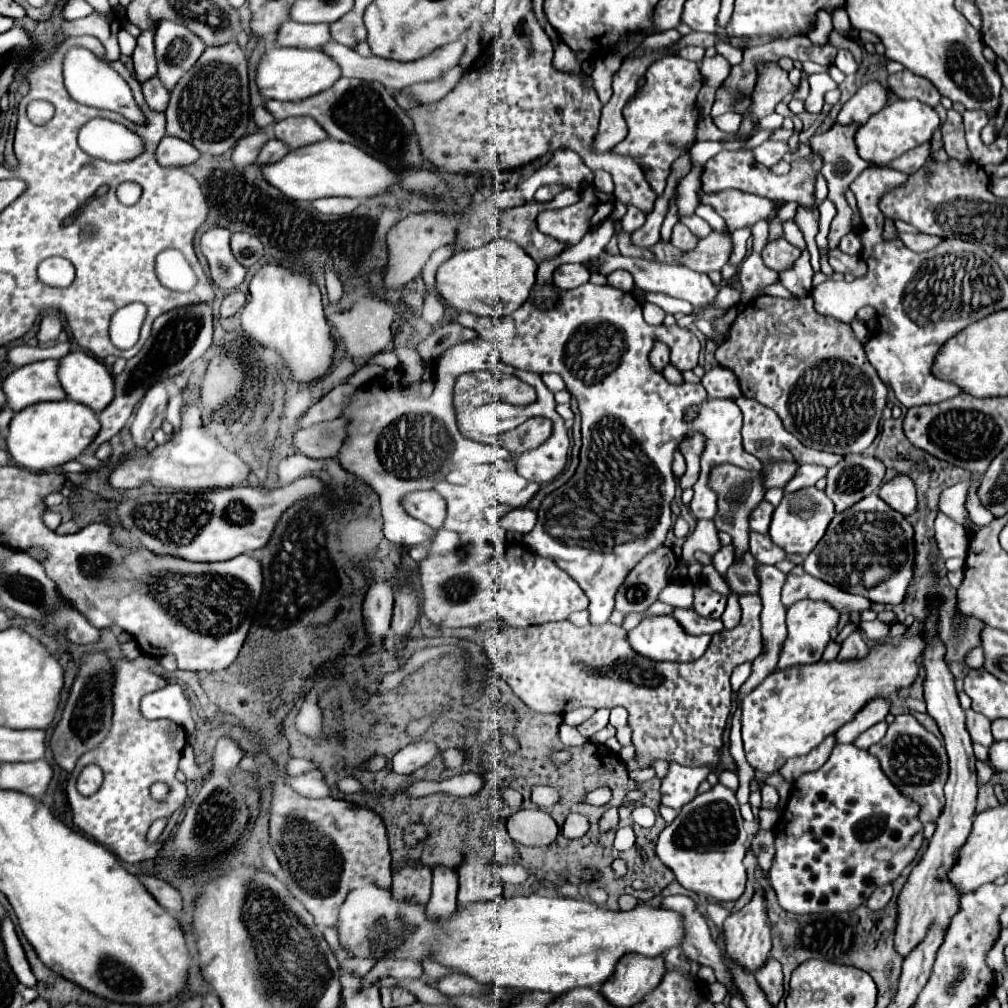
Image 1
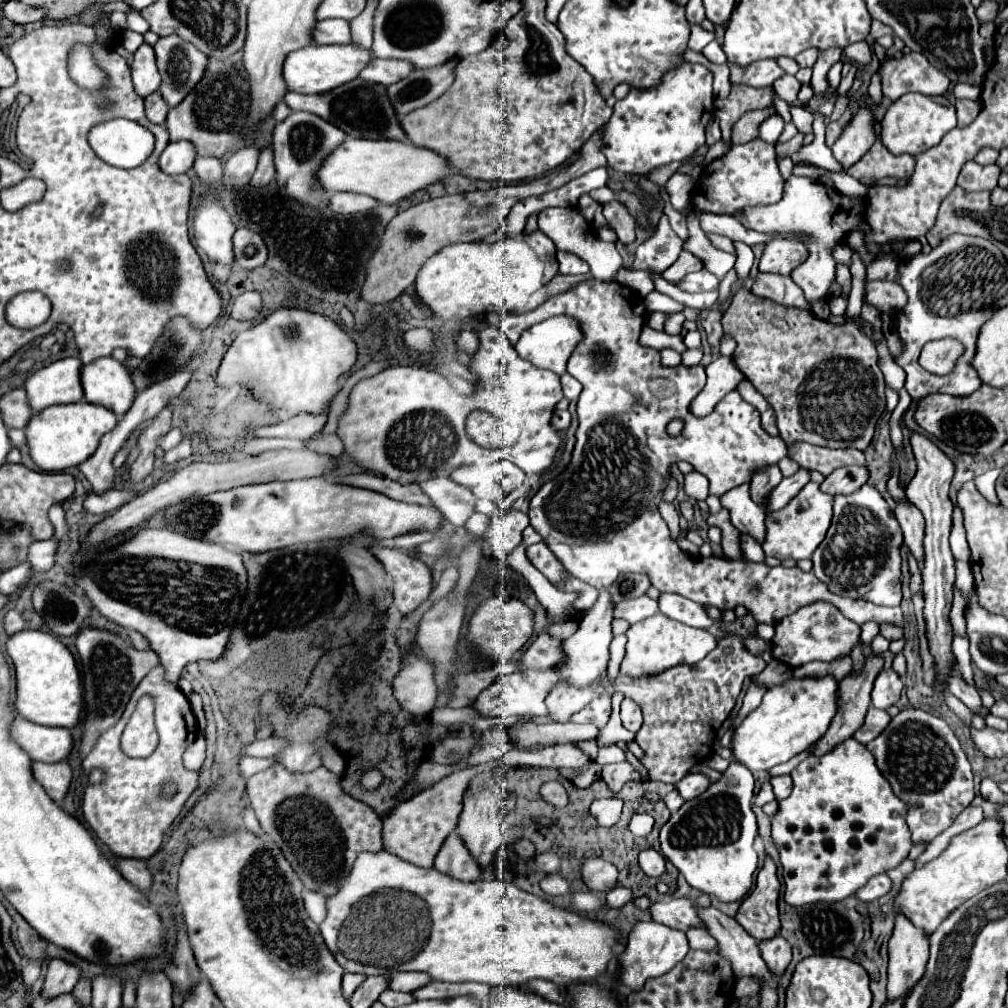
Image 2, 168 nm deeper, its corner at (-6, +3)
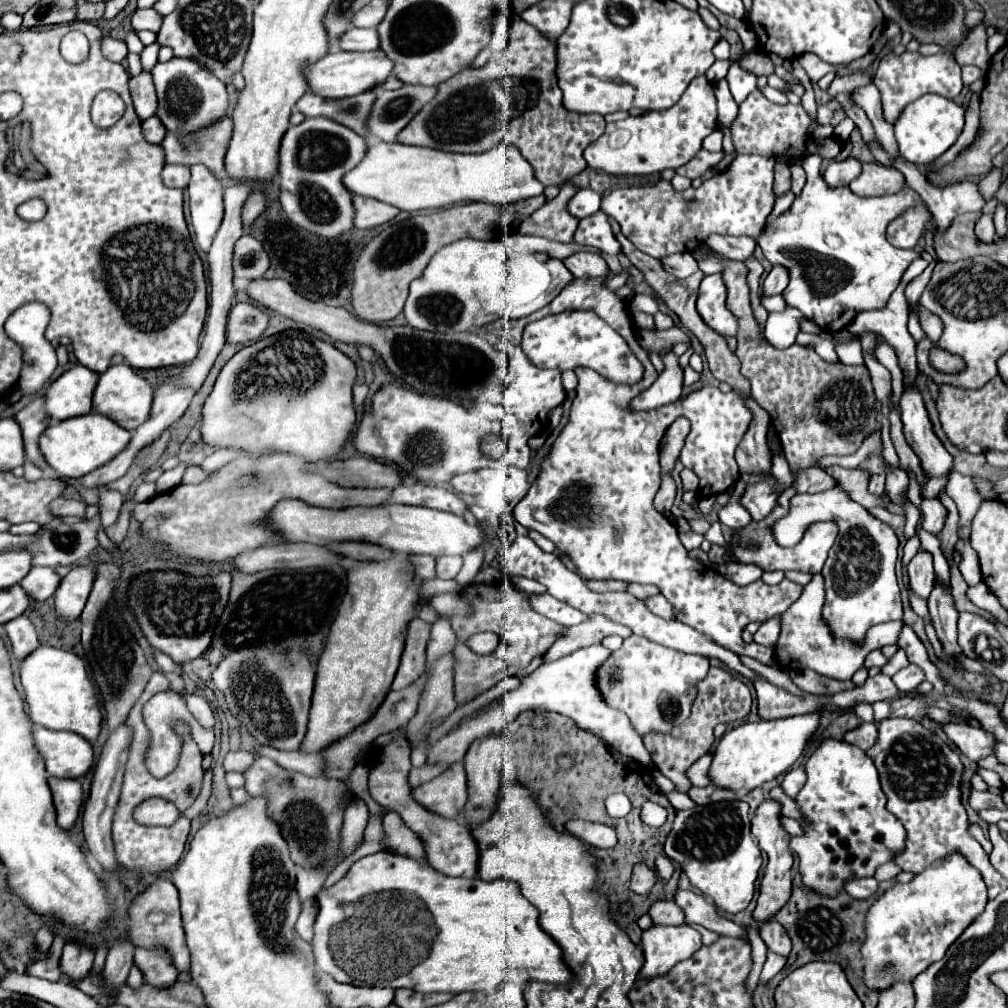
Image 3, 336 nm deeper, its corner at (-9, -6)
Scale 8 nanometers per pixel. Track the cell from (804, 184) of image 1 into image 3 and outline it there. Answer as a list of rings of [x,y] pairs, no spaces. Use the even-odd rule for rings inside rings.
[[[739,154],[727,170],[713,174],[699,188],[673,192],[669,182],[619,188],[603,196],[601,210],[621,224],[621,232],[635,244],[635,248],[653,258],[663,258],[679,250],[691,252],[703,244],[709,234],[745,234],[757,238],[775,204],[773,168],[773,158]]]

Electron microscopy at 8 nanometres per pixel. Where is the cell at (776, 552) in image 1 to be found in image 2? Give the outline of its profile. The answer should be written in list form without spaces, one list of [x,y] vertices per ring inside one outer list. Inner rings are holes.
[[[742,483],[730,491],[726,491],[720,497],[720,503],[724,509],[730,511],[730,521],[740,533],[748,533],[754,539],[762,541],[766,535],[764,529],[764,517],[766,513],[750,499],[748,483]]]

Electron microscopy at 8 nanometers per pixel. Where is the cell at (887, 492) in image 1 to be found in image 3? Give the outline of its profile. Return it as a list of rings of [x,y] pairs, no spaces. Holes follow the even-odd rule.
[[[919,548],[913,560],[907,566],[909,572],[909,584],[911,590],[925,598],[931,594],[931,584],[935,584],[935,572],[933,572],[933,554],[927,552],[925,548]]]

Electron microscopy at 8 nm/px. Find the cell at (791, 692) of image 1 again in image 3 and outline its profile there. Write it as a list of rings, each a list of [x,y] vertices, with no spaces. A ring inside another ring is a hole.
[[[799,714],[787,716],[779,720],[757,720],[747,722],[731,732],[727,732],[713,752],[713,764],[709,776],[713,784],[729,788],[729,790],[753,790],[769,780],[775,780],[779,774],[791,770],[791,766],[799,760],[805,750],[809,738],[817,732],[821,724],[821,714]]]

